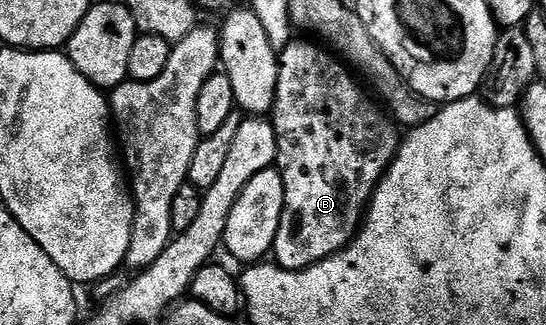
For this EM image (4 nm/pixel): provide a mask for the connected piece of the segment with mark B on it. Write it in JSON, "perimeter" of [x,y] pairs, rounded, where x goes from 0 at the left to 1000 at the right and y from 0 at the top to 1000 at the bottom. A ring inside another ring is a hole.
{"perimeter":[[[529,126],[511,160],[505,314],[495,345],[509,422],[504,511],[520,572],[520,640],[496,782],[505,818],[526,834],[573,822],[650,735],[681,597],[736,437],[727,382],[674,308],[676,283],[645,246],[647,222],[579,132]]]}

